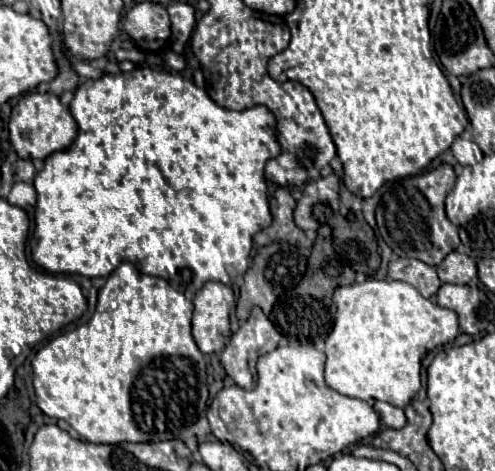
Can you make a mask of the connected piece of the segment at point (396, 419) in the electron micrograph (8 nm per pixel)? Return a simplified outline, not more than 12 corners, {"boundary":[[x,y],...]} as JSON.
{"boundary":[[375,402],[375,412],[389,428],[407,424],[403,408]]}

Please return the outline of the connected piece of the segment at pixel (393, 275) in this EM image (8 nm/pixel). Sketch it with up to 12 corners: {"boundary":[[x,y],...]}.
{"boundary":[[421,260],[389,262],[387,278],[411,284],[425,298],[441,286]]}

